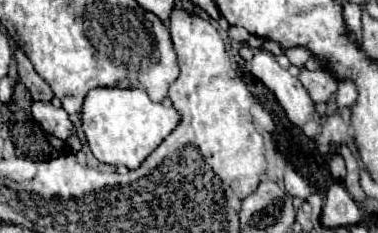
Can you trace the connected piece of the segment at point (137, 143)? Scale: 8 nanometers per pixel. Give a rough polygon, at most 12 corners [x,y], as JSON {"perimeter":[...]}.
{"perimeter":[[95,87],[81,109],[91,153],[137,169],[179,113],[141,89]]}

